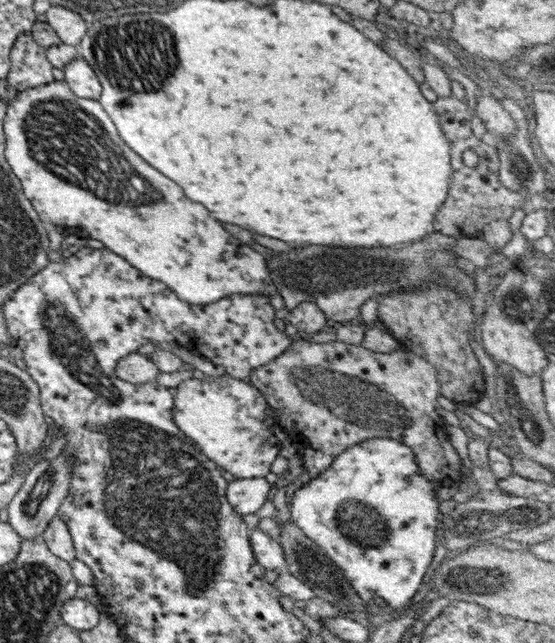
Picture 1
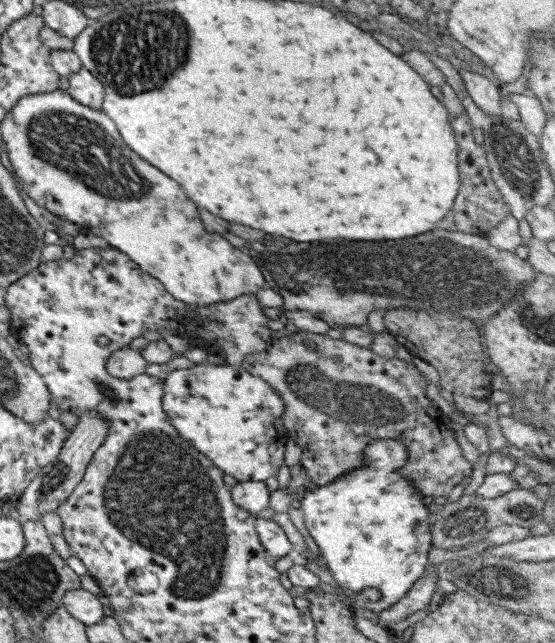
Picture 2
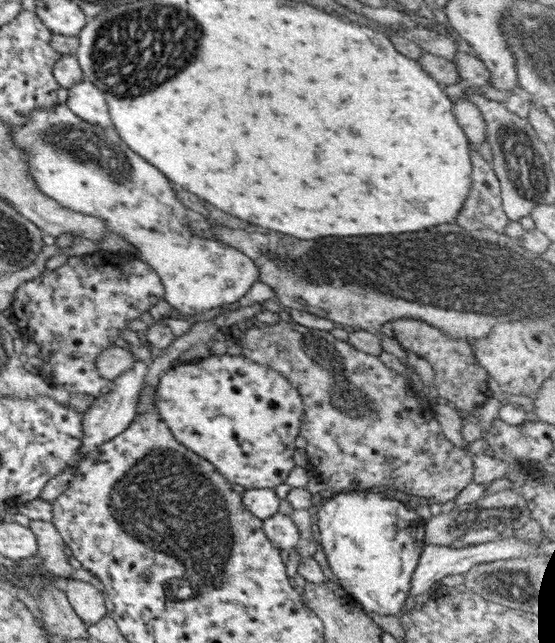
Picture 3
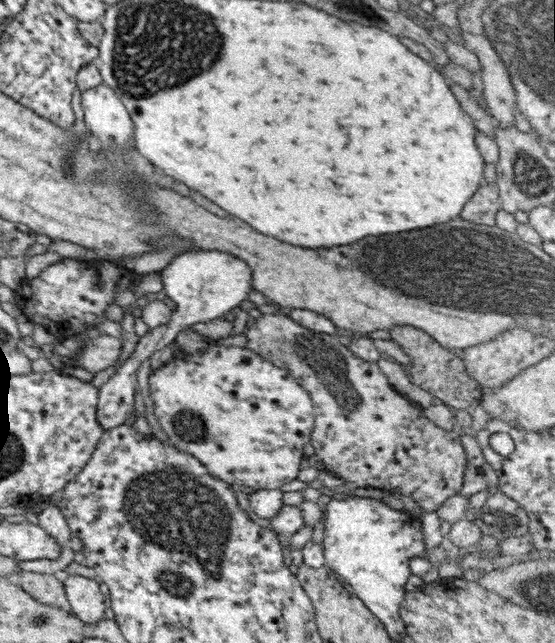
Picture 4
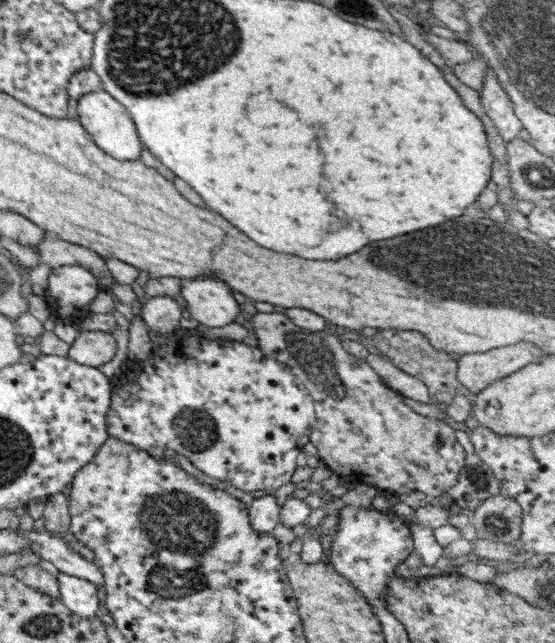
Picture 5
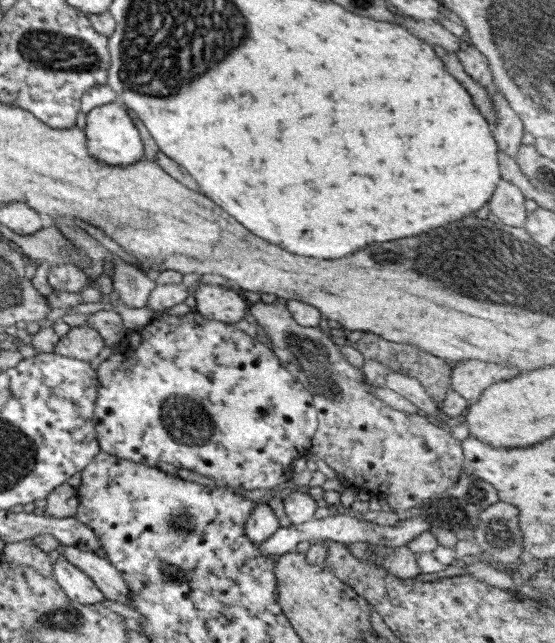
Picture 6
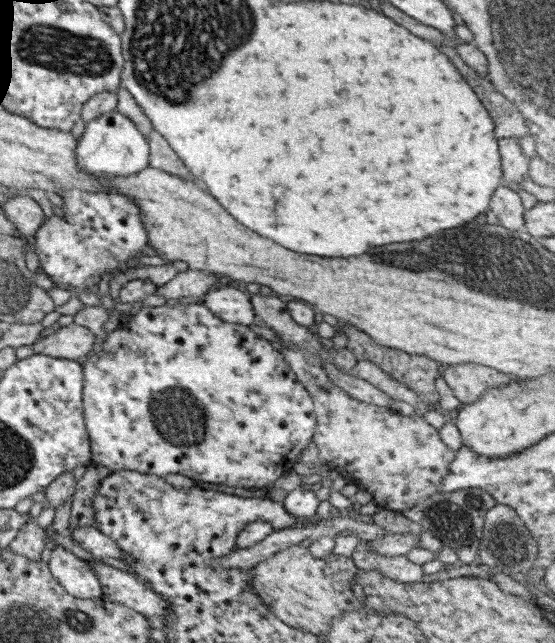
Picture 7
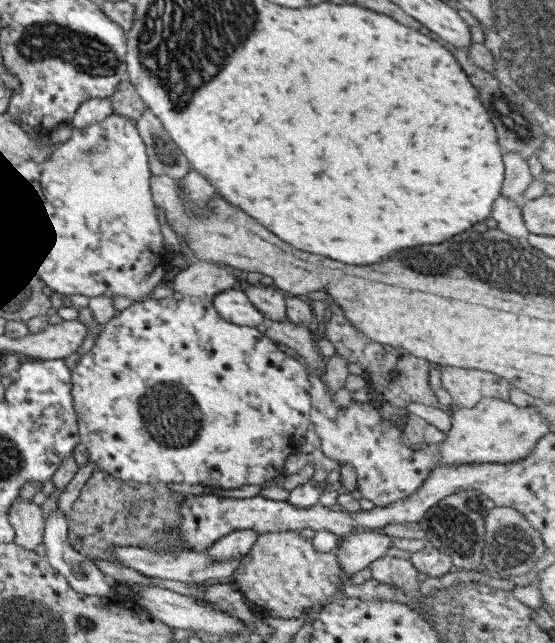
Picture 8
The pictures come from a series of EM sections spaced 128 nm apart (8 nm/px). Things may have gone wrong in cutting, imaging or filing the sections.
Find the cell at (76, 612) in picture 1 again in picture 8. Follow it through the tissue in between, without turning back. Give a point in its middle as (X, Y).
(80, 572)

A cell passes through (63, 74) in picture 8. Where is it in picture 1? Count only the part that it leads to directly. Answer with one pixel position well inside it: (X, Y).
(29, 68)

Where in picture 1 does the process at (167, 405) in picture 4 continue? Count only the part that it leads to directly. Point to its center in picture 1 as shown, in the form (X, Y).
(226, 419)

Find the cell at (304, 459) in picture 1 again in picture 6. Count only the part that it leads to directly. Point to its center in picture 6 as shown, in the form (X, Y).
(398, 457)

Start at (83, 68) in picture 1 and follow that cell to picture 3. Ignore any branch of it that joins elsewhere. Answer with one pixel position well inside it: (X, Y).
(83, 99)

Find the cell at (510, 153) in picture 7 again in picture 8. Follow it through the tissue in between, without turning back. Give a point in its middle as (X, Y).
(517, 179)

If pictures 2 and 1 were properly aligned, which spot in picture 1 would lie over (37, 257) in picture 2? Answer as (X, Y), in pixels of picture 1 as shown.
(43, 259)

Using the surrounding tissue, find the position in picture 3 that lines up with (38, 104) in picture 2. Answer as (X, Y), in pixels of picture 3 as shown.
(33, 107)

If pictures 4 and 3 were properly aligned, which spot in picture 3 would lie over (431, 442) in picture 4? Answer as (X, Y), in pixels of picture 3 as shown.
(430, 444)

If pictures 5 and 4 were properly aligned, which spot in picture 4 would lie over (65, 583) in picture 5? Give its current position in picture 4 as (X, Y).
(67, 578)

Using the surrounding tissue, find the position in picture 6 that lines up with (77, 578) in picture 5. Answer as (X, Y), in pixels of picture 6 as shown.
(79, 573)

